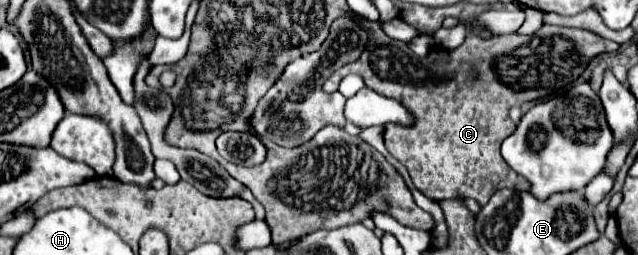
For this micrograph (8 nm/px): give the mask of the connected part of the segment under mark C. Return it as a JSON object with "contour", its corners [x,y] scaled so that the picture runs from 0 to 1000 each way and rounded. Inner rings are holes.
{"contour":[[[851,94],[832,141],[820,133],[773,141],[773,149],[732,141],[729,165],[713,196],[679,180],[669,220],[657,227],[635,165],[610,149],[600,118],[578,118],[578,173],[572,204],[563,220],[563,235],[541,251],[541,267],[534,259],[531,275],[525,275],[525,290],[509,314],[503,353],[528,361],[534,314],[544,290],[556,282],[569,298],[572,329],[582,353],[591,353],[603,376],[635,400],[635,416],[641,416],[641,431],[654,447],[654,478],[644,502],[603,494],[603,573],[625,635],[638,651],[650,737],[663,753],[669,776],[685,792],[701,776],[741,776],[754,808],[760,808],[779,745],[795,737],[792,706],[826,714],[823,698],[813,698],[795,643],[788,651],[788,612],[782,596],[785,557],[807,510],[804,471],[798,471],[798,424],[813,400],[854,384],[861,369],[867,376],[892,345],[898,314],[911,298],[911,282],[920,267],[929,220],[942,204],[964,204],[970,188],[970,173],[958,157],[948,157],[945,188],[945,157],[948,149],[920,118]]]}

